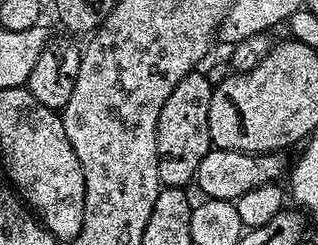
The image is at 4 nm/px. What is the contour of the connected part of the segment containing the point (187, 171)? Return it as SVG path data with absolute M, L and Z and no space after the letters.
M194 70L186 74L183 82L171 90L167 102L163 102L157 123L157 169L164 187L184 189L189 186L185 184L196 181L199 162L203 162L211 147L209 111L214 87L214 81L209 81L201 70Z

